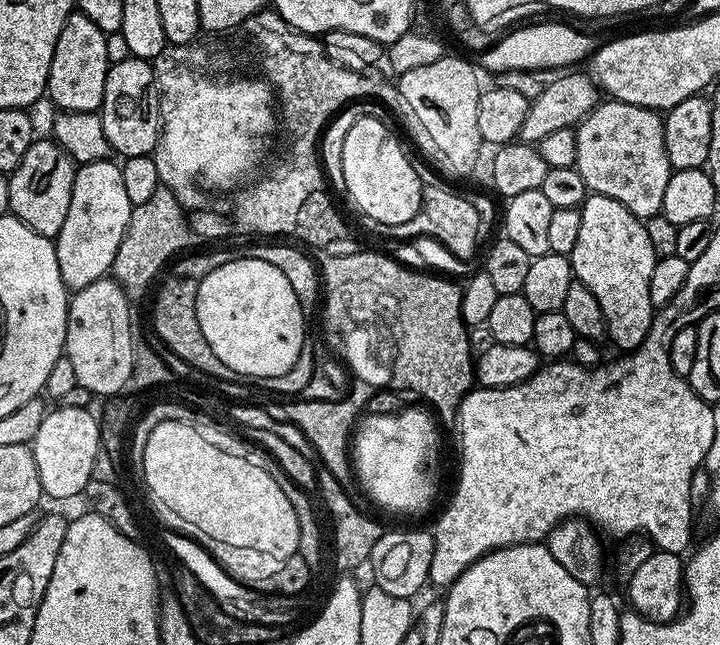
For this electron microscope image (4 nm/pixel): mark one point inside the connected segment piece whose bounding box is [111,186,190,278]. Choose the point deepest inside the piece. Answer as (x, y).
(155, 225)

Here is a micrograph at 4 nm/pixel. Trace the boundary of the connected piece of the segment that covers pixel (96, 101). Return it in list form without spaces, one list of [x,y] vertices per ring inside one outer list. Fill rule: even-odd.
[[[79,10],[72,11],[66,18],[66,26],[62,26],[62,34],[58,34],[58,46],[54,46],[46,89],[47,99],[52,99],[61,113],[99,113],[110,67],[106,54],[107,41],[107,35]]]

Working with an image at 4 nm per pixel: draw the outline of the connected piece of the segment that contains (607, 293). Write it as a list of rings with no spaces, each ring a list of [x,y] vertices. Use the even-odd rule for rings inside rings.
[[[589,195],[580,205],[582,227],[570,257],[575,279],[594,294],[601,306],[607,339],[627,354],[643,342],[652,325],[654,309],[650,302],[650,274],[657,262],[645,221],[639,220],[622,202],[605,196]]]

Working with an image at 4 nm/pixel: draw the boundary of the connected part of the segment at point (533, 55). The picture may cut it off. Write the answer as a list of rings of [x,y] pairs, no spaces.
[[[532,24],[529,28],[516,28],[509,36],[502,37],[493,48],[481,54],[478,64],[481,69],[489,68],[492,74],[510,70],[564,70],[579,65],[576,64],[579,60],[587,61],[597,47],[597,41],[568,24]]]

